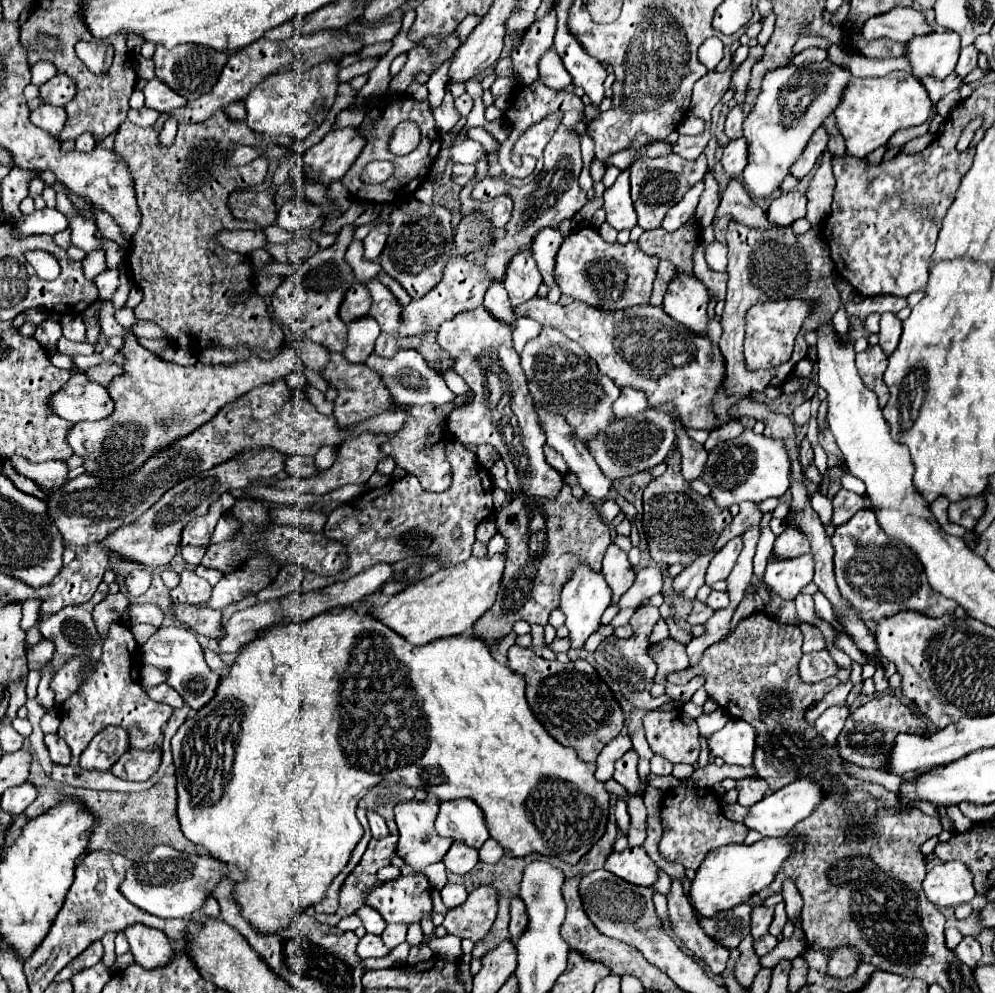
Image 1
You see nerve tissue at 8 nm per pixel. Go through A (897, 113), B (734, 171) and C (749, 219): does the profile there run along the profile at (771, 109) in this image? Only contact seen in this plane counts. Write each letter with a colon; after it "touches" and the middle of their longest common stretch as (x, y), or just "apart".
A: touches (841, 94)
B: touches (747, 153)
C: touches (747, 190)

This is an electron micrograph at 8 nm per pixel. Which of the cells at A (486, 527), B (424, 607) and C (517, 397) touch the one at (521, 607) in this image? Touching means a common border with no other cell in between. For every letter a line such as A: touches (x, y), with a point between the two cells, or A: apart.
A: touches (494, 522)
B: touches (495, 596)
C: touches (547, 500)

